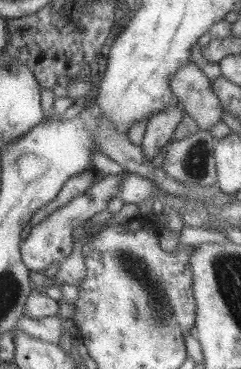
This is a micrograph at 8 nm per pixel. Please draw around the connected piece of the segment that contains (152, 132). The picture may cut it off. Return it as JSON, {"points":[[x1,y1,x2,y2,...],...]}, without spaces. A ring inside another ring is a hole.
{"points":[[172,104,148,118,140,148,145,160,153,160,171,139,179,120,185,116,180,104]]}

